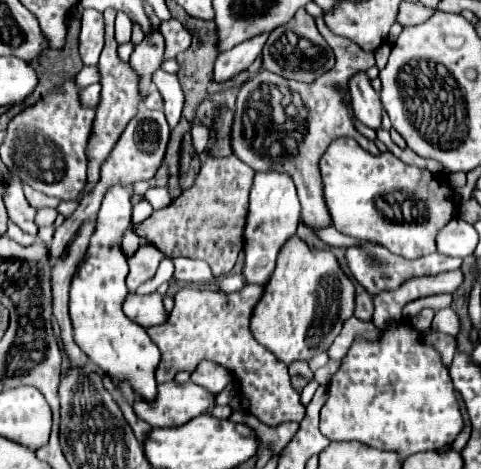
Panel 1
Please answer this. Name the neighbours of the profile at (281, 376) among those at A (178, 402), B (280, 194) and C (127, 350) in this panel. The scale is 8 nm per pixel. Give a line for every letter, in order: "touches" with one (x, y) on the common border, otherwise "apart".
A: touches (165, 382)
B: touches (254, 284)
C: touches (160, 353)

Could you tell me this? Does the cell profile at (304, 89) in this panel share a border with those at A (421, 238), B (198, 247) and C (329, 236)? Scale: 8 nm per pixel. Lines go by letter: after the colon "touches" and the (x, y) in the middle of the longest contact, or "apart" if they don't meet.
A: touches (320, 170)
B: touches (244, 162)
C: touches (323, 228)

